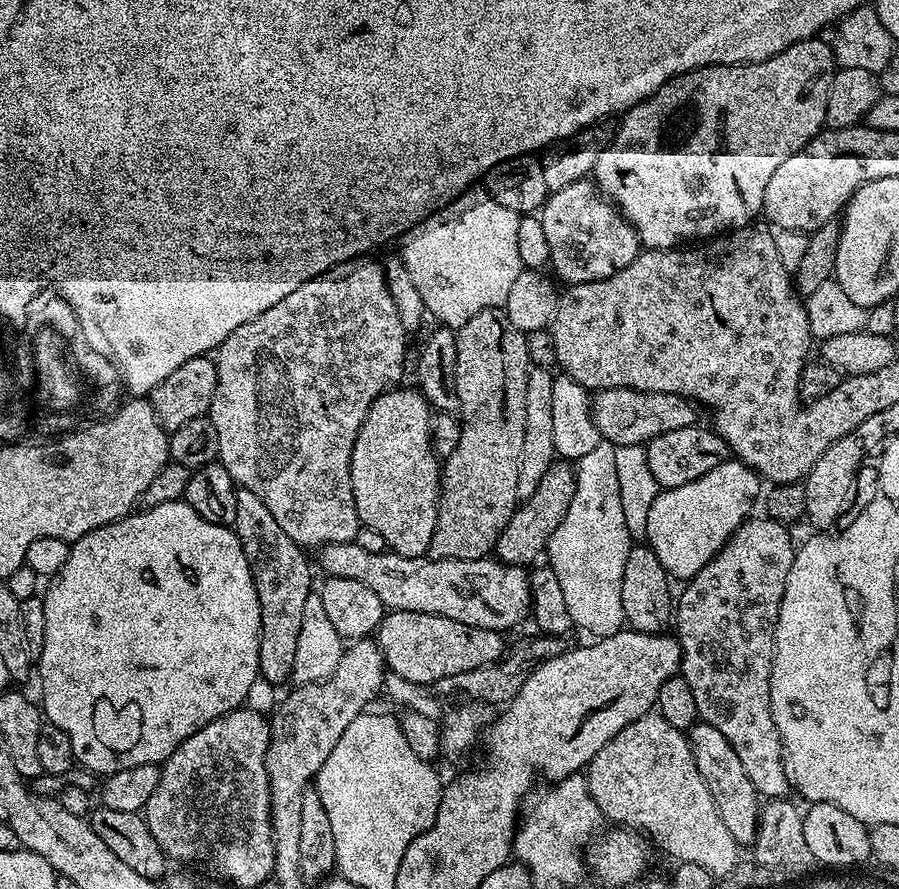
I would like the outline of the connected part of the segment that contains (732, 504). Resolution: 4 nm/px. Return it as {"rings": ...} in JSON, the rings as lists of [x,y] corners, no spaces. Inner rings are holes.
{"rings":[[[730,458],[722,462],[722,466],[714,466],[710,474],[702,474],[702,478],[686,482],[686,486],[666,488],[657,494],[650,506],[650,518],[646,518],[646,544],[654,550],[654,554],[658,554],[658,562],[662,562],[669,577],[676,579],[677,576],[680,582],[691,580],[698,570],[702,570],[728,545],[729,538],[749,519],[753,511],[752,503],[760,492],[760,484],[761,477],[757,476],[753,468],[747,468],[740,460]]]}

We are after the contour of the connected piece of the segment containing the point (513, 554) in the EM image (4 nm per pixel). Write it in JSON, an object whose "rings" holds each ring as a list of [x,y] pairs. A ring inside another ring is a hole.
{"rings":[[[553,462],[550,470],[542,474],[542,482],[538,482],[538,490],[530,494],[530,498],[517,507],[516,513],[506,522],[506,530],[498,538],[494,549],[495,559],[501,564],[519,564],[528,566],[531,560],[541,559],[542,553],[550,542],[550,534],[562,526],[562,518],[566,518],[566,510],[570,510],[570,501],[576,489],[576,470],[571,463]]]}

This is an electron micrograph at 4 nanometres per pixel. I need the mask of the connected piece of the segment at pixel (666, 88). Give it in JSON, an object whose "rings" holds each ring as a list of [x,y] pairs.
{"rings":[[[813,38],[811,40],[803,40],[798,42],[794,46],[790,46],[786,50],[782,50],[774,58],[766,58],[765,60],[759,60],[753,64],[715,64],[714,66],[702,66],[701,68],[695,68],[689,72],[683,72],[677,76],[671,76],[669,80],[664,83],[661,88],[654,94],[650,94],[647,100],[638,102],[634,107],[629,108],[627,112],[623,113],[619,117],[620,125],[617,123],[615,125],[612,139],[608,141],[608,147],[602,150],[602,154],[598,154],[598,162],[594,167],[592,167],[591,175],[594,177],[594,183],[597,188],[600,189],[601,193],[607,199],[611,200],[613,204],[616,205],[621,216],[632,225],[632,230],[635,232],[636,237],[640,240],[641,245],[645,249],[651,250],[653,248],[674,248],[683,245],[685,242],[683,240],[688,240],[691,236],[704,236],[700,238],[712,238],[717,234],[727,233],[729,230],[735,230],[745,223],[744,220],[744,191],[747,190],[748,184],[752,184],[756,180],[756,192],[763,194],[766,190],[766,186],[770,182],[770,178],[774,175],[774,170],[778,170],[778,166],[782,166],[782,162],[786,162],[786,158],[790,158],[794,154],[803,152],[805,146],[812,139],[817,136],[819,132],[825,127],[826,124],[826,98],[828,97],[828,91],[830,90],[830,82],[832,81],[832,75],[838,70],[838,65],[836,62],[836,54],[834,48],[826,43],[822,42],[820,39]]]}

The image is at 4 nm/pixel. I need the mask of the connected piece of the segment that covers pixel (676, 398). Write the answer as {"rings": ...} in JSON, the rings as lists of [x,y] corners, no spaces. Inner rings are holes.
{"rings":[[[602,388],[592,396],[592,417],[600,431],[600,439],[616,446],[647,446],[654,438],[670,434],[670,430],[686,430],[697,423],[698,408],[693,401],[678,394],[643,392],[633,388]]]}

